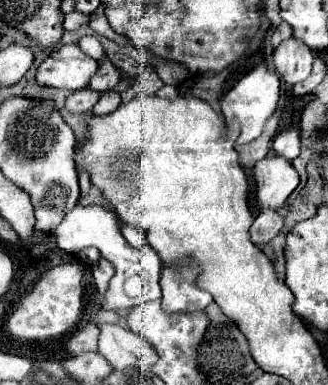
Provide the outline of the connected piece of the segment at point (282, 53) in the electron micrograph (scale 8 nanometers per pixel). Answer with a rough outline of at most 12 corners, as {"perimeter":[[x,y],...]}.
{"perimeter":[[298,39],[274,49],[276,71],[288,85],[308,79],[312,51]]}

